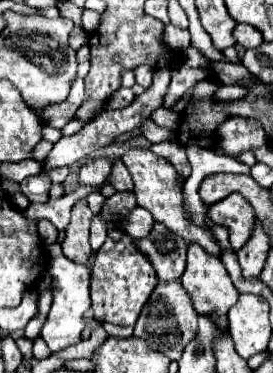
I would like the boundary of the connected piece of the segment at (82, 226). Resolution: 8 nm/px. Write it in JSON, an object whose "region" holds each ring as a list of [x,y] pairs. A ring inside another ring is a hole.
{"region":[[[80,200],[74,208],[72,208],[72,220],[66,228],[66,238],[62,242],[62,250],[64,256],[72,262],[84,264],[84,266],[92,266],[90,256],[92,256],[92,248],[88,242],[88,228],[90,228],[90,218],[92,212],[86,204],[86,200]]]}

